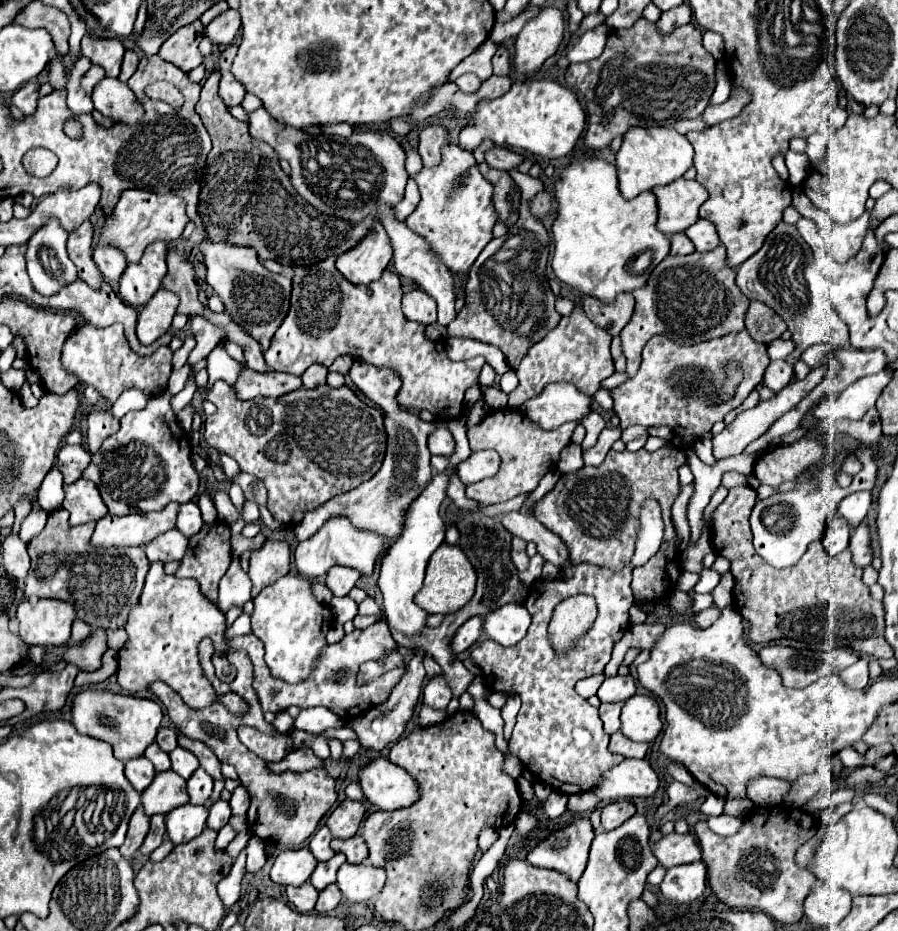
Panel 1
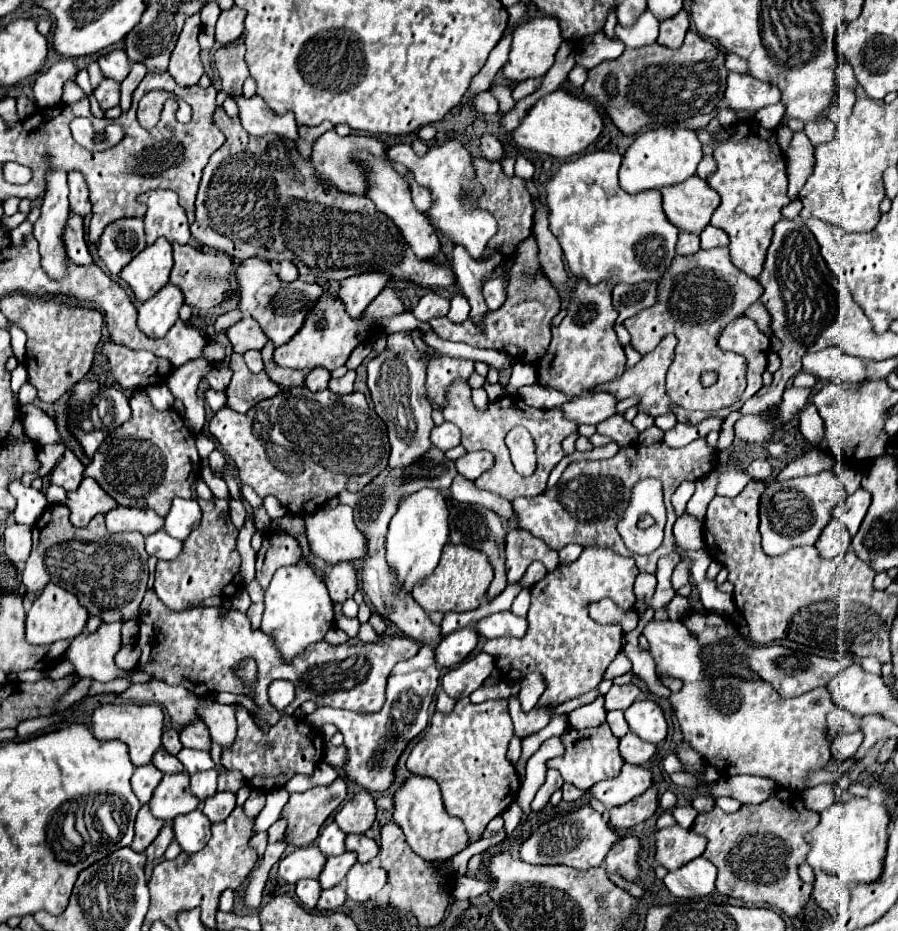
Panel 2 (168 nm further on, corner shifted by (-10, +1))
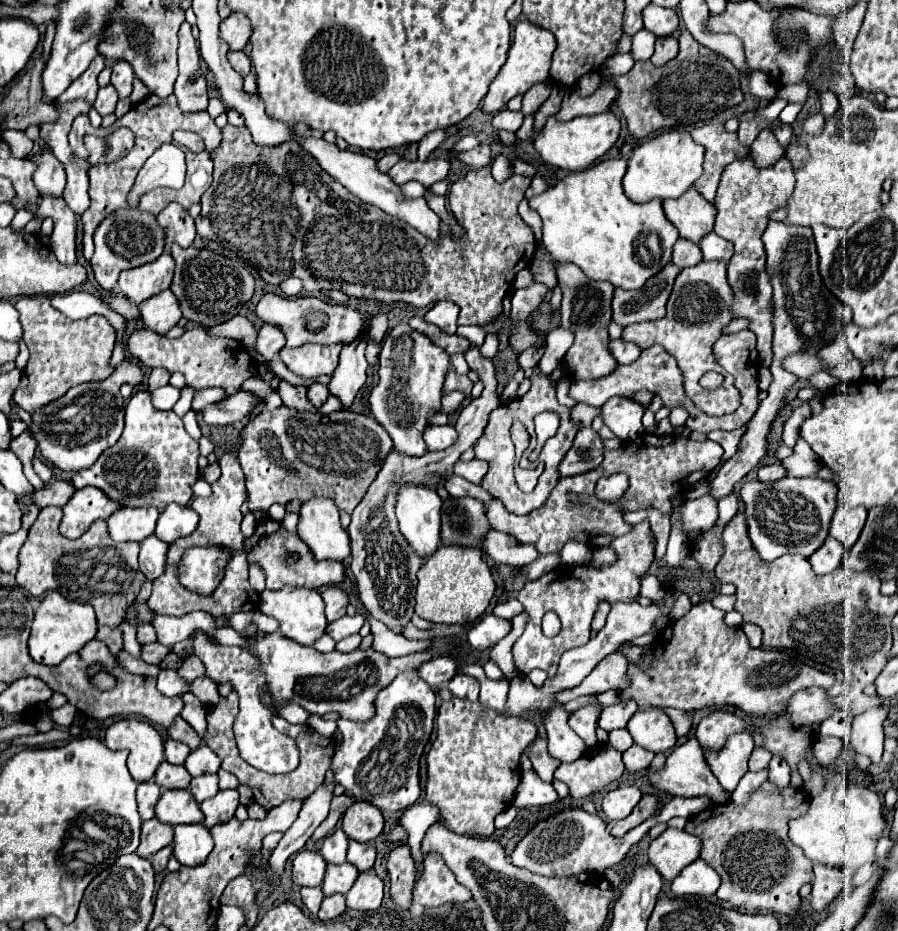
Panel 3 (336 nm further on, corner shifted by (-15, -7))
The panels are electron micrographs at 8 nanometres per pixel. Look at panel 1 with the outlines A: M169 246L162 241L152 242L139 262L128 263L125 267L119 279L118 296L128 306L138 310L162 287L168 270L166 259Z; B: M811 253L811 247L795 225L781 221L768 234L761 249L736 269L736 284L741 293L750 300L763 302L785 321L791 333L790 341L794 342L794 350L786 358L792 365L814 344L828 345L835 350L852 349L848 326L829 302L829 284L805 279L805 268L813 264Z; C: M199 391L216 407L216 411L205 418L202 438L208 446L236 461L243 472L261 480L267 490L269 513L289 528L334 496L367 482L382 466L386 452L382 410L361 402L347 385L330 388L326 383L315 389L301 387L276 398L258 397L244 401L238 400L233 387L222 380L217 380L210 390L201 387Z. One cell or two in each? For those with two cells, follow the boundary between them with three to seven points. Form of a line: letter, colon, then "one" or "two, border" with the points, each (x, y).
A: one
B: one
C: one

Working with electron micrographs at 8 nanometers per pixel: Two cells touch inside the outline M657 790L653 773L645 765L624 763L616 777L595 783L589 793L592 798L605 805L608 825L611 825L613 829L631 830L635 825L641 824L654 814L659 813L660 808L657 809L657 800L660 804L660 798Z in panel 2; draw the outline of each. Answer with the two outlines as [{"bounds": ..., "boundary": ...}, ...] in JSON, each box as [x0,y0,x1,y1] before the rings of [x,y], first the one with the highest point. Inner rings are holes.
[{"bounds":[589,763,653,811],"boundary":[[[624,763],[616,777],[595,783],[589,793],[592,798],[603,803],[608,811],[645,793],[653,784],[653,773],[645,765]]]},{"bounds":[606,784,660,830],"boundary":[[[653,784],[645,793],[634,797],[624,805],[609,809],[606,813],[608,825],[611,825],[613,829],[631,830],[635,825],[641,824],[654,814],[659,813],[660,808],[657,809],[657,800],[660,804],[660,798],[657,790],[658,787]]]}]

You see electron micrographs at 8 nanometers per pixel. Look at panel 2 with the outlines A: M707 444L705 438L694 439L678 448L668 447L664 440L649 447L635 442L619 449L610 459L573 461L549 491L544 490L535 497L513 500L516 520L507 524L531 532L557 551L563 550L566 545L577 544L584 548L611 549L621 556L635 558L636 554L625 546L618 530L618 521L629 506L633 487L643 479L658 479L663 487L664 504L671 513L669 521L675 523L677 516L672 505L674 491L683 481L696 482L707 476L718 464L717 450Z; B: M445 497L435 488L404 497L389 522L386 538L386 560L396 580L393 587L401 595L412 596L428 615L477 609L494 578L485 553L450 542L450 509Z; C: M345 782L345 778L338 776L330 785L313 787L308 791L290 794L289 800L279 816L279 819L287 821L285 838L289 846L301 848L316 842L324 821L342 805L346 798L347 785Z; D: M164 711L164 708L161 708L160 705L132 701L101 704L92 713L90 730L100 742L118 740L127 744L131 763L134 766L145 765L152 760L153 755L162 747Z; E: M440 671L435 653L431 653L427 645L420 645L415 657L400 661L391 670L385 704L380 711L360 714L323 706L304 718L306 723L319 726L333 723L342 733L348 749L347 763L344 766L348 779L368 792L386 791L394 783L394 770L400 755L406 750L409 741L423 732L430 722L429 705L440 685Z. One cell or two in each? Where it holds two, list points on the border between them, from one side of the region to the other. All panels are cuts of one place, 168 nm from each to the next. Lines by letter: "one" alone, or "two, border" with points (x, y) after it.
A: one
B: two, border (449, 541), (442, 549), (440, 559), (431, 574), (410, 595)
C: one
D: one
E: one

